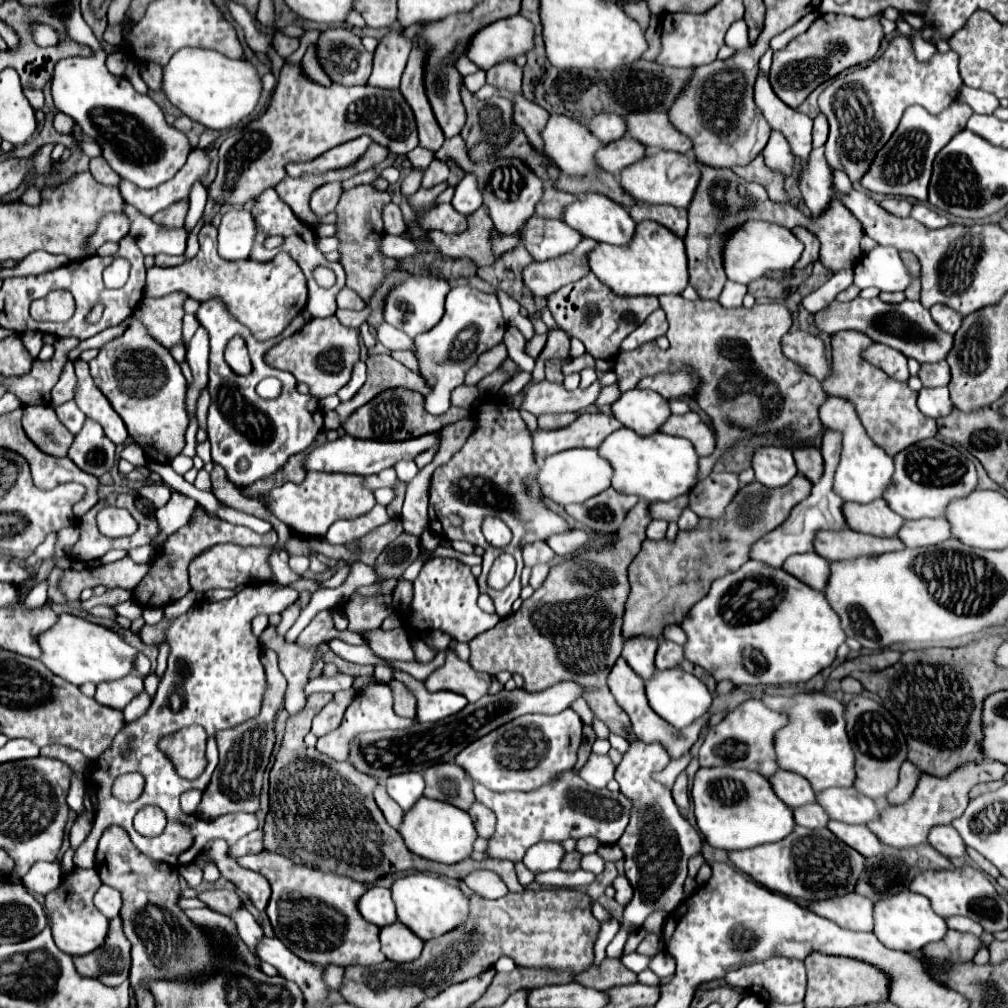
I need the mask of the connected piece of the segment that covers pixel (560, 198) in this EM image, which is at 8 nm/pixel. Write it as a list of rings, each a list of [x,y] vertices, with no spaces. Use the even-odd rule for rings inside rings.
[[[547,186],[543,190],[543,196],[541,196],[539,204],[535,206],[535,216],[541,216],[541,218],[561,218],[563,208],[567,204],[571,204],[571,200],[575,200],[573,194],[567,194],[563,190]]]

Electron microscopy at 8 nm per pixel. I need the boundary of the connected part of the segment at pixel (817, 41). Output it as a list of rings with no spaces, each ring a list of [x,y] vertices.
[[[821,14],[807,32],[793,38],[783,50],[773,54],[769,82],[773,92],[791,108],[797,108],[819,84],[831,80],[845,68],[873,60],[883,38],[879,18],[857,20],[843,14]]]

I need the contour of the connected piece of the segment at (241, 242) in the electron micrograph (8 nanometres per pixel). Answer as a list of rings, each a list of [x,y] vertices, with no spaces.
[[[227,212],[221,218],[219,224],[219,236],[217,236],[217,250],[223,260],[243,260],[249,256],[253,236],[255,236],[255,224],[249,216],[245,222],[241,220],[241,212]]]

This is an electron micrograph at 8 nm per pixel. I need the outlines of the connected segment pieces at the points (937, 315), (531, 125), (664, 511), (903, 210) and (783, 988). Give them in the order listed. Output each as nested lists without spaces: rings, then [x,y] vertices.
[[[935,304],[930,308],[930,313],[935,320],[935,324],[943,330],[943,332],[949,332],[949,334],[955,334],[955,330],[959,328],[963,316],[959,316],[957,312],[949,310],[949,307],[941,304]]]
[[[515,94],[513,98],[513,120],[515,124],[519,124],[525,132],[525,136],[531,140],[533,148],[541,152],[541,128],[543,124],[547,122],[547,116],[549,112],[543,110],[539,104],[531,102],[531,100],[525,100],[521,94]]]
[[[679,496],[679,498],[669,500],[669,502],[651,502],[649,512],[651,512],[651,518],[655,518],[655,520],[677,522],[685,506],[687,506],[687,498]]]
[[[885,198],[881,202],[881,206],[887,208],[887,212],[891,212],[895,216],[909,216],[909,212],[913,208],[913,204],[909,200],[905,200],[905,198]]]
[[[771,958],[765,962],[741,966],[737,970],[731,970],[727,976],[729,986],[733,988],[743,988],[755,996],[759,996],[763,1002],[779,1002],[779,1004],[795,1004],[803,1002],[805,998],[805,986],[807,986],[807,974],[805,966],[801,960],[791,960],[791,958]]]

